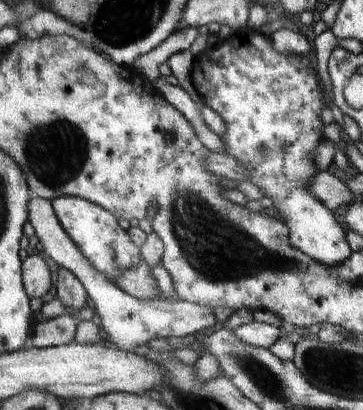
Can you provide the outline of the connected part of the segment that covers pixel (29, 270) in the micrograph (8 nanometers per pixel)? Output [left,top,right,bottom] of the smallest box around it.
[23,251,52,299]

